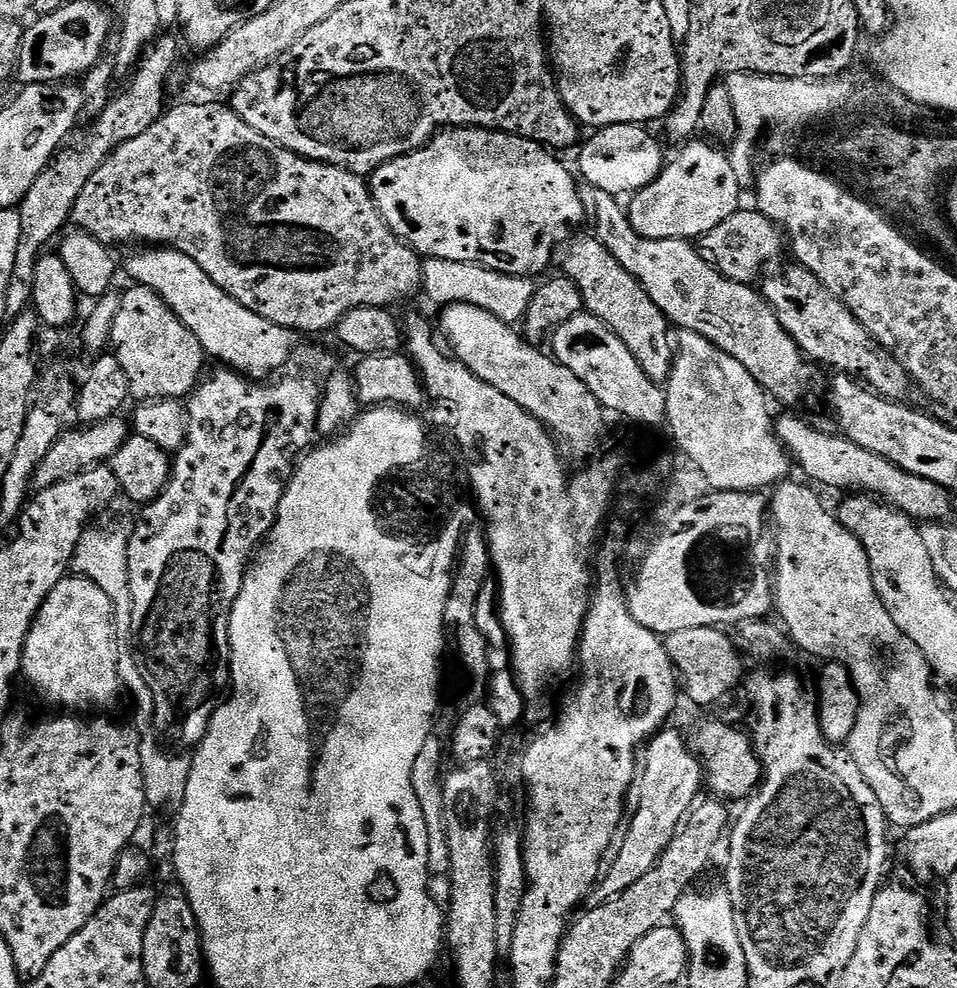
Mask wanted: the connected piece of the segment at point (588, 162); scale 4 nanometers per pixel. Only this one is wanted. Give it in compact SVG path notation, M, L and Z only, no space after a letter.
M615 124L614 126L595 129L595 131L589 135L592 137L590 137L585 144L583 141L578 148L578 153L580 152L580 172L578 168L579 179L583 181L587 187L597 188L617 198L623 197L623 192L635 194L638 190L650 186L650 182L654 182L654 180L660 176L660 172L665 168L666 157L664 158L663 146L660 145L648 131L649 129L647 127L638 124Z

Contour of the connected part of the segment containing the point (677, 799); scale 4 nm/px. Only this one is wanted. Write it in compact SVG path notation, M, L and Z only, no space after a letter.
M661 731L654 736L643 753L642 783L639 785L640 805L633 816L631 813L630 823L619 841L612 869L610 864L599 881L598 892L601 892L604 898L619 896L621 892L634 886L634 882L650 874L652 868L660 863L661 857L672 847L682 821L693 811L700 787L705 787L706 773L702 767L701 757L684 745L682 737L668 731Z

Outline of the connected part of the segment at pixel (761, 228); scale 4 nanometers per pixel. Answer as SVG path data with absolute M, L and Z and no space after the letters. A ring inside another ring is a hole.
M741 210L726 218L722 226L714 226L702 238L702 251L724 276L739 284L752 284L761 279L760 271L786 252L786 236L780 225L761 212ZM760 276L760 277L759 277Z

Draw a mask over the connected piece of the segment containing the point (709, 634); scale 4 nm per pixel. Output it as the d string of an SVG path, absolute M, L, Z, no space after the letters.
M695 628L672 632L664 640L672 664L682 681L682 692L696 704L708 708L728 696L745 679L744 660L736 644L720 628Z

